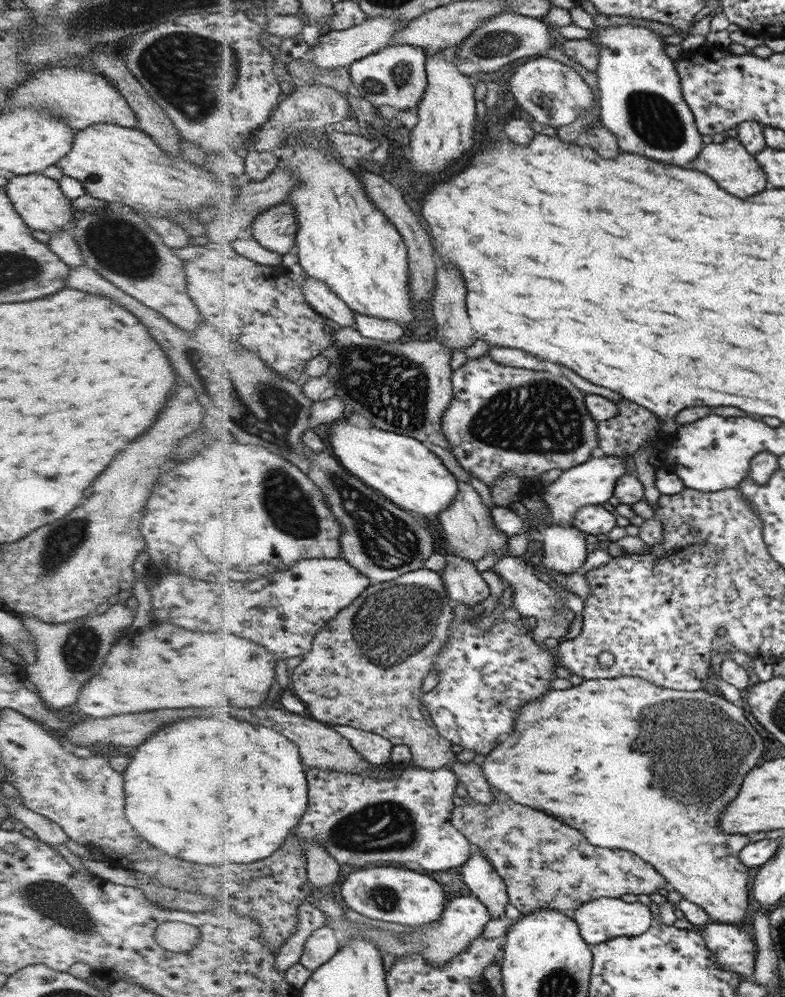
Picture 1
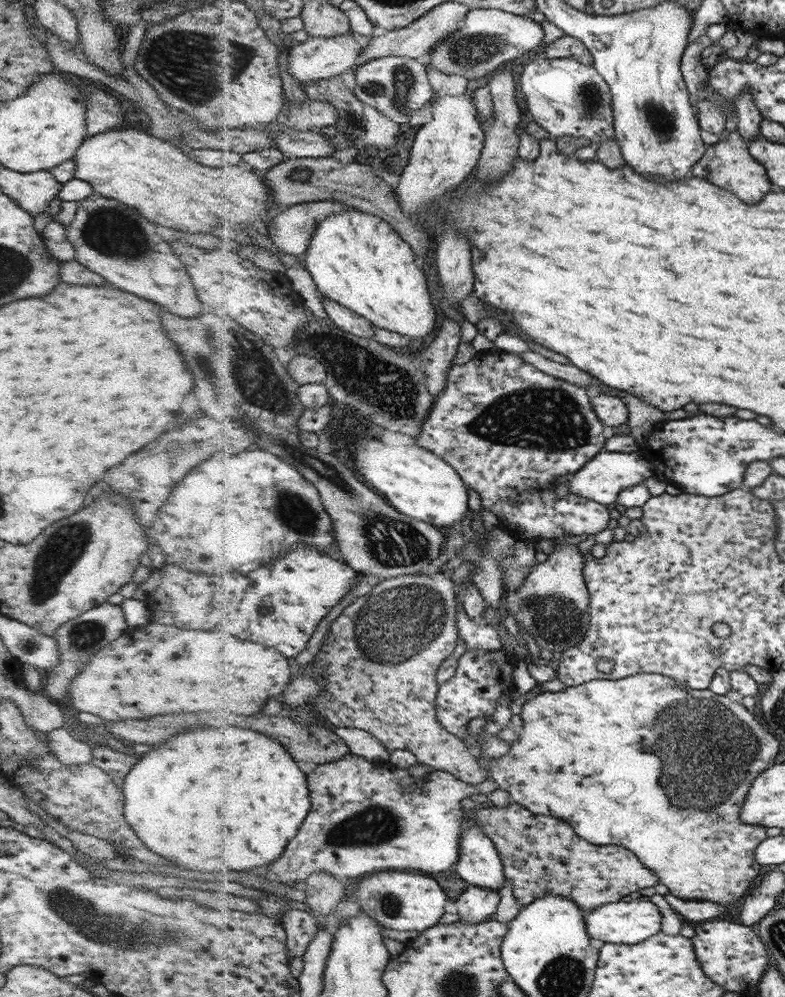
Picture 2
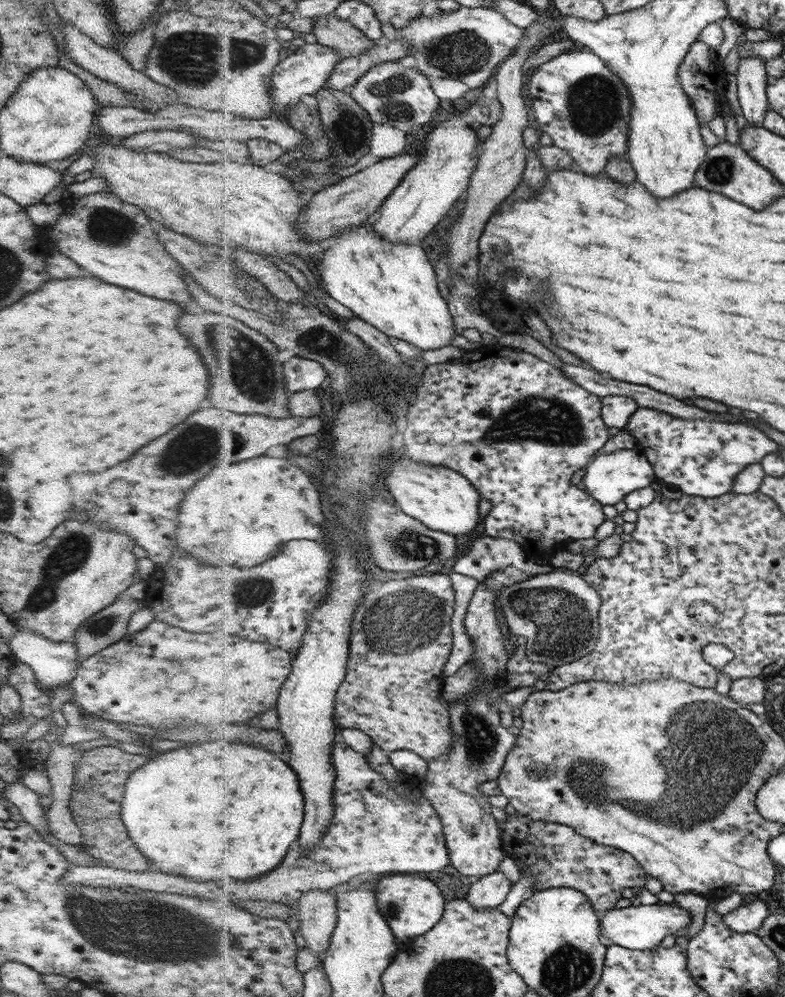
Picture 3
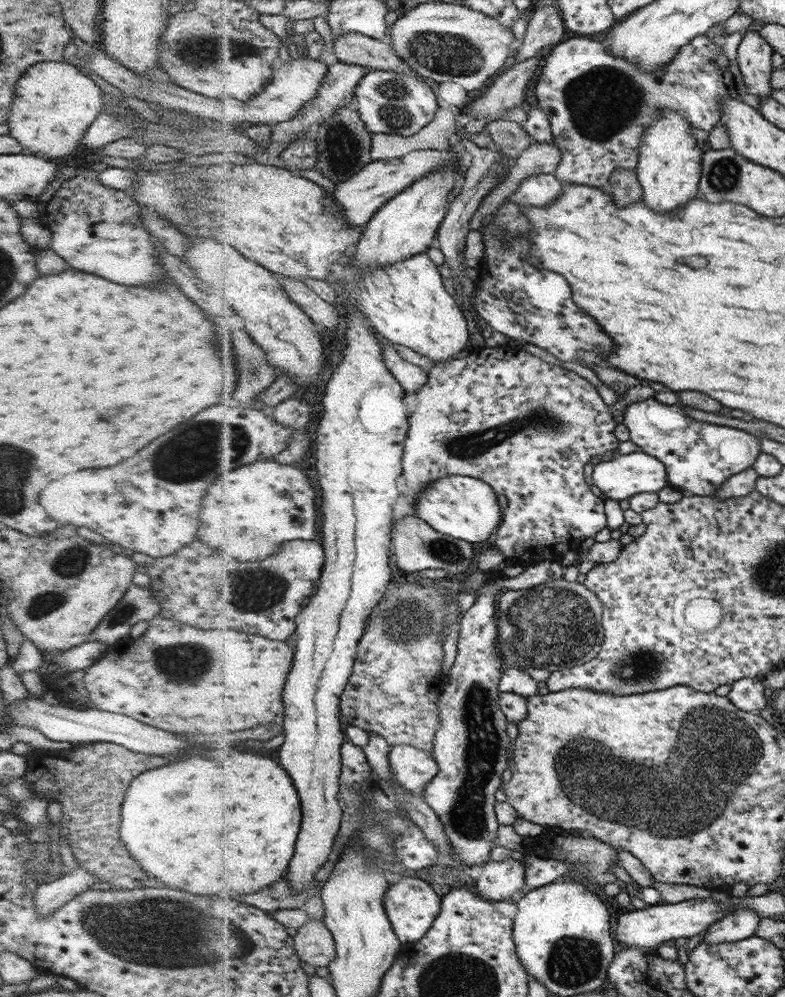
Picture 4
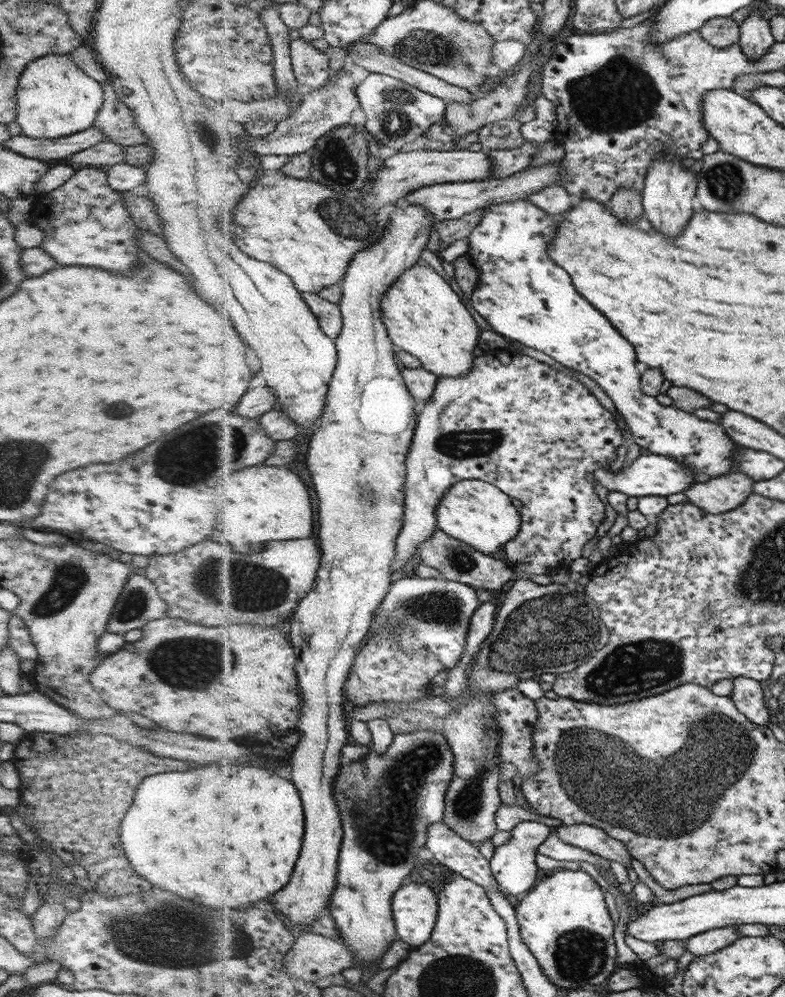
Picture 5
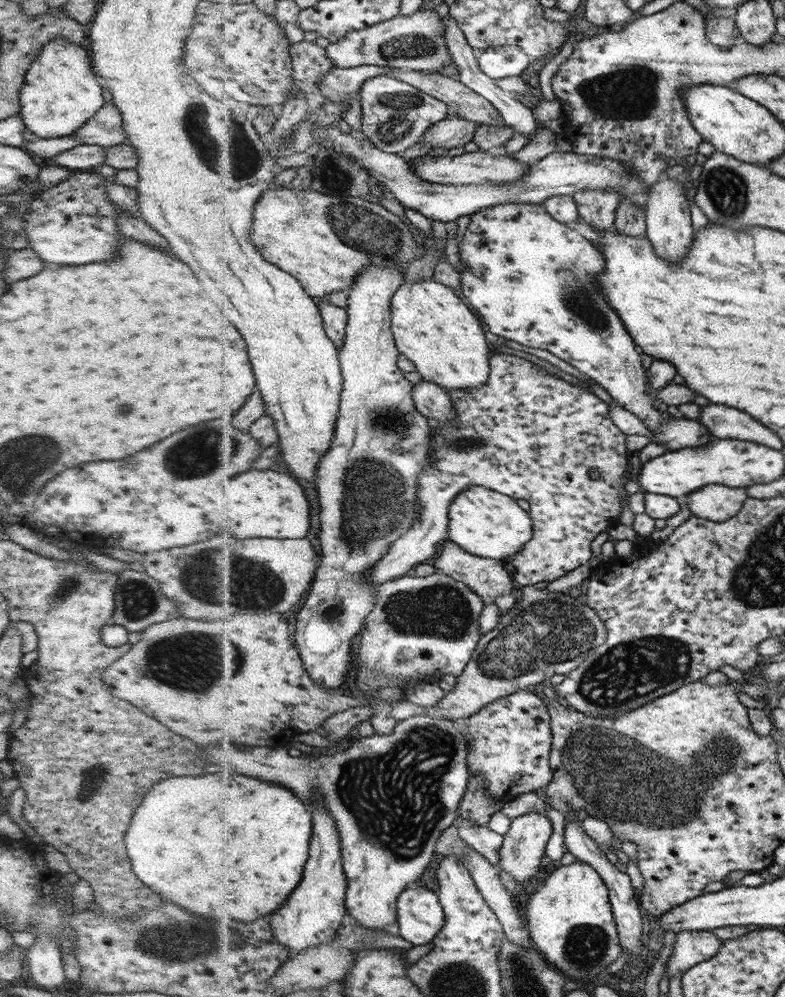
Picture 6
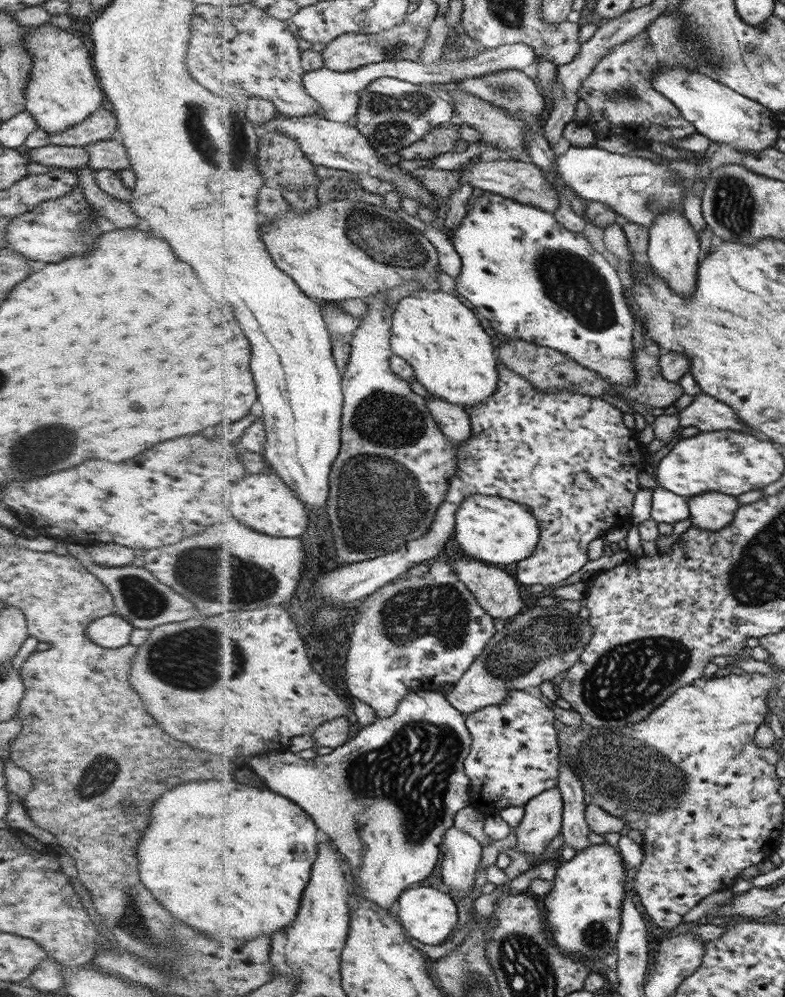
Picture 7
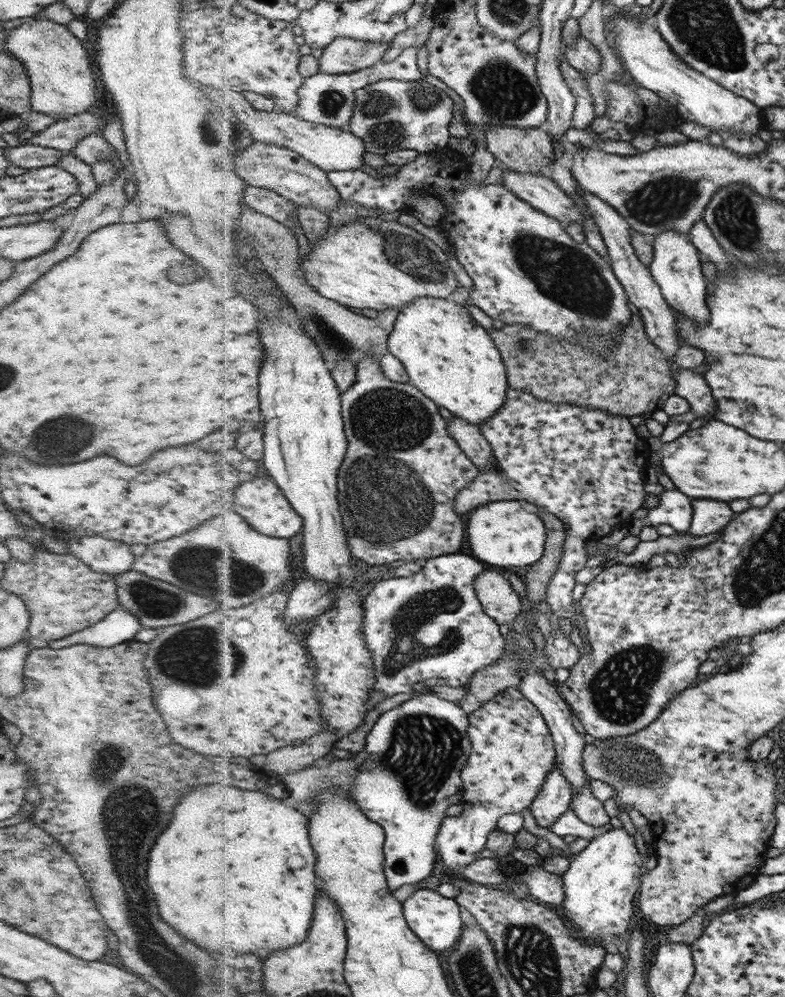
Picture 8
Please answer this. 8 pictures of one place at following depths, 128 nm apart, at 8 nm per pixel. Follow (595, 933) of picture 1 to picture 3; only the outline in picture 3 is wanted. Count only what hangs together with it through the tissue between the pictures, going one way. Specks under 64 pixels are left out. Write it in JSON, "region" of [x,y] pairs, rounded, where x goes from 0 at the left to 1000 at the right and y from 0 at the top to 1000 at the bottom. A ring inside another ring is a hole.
{"region":[[[813,905],[797,911],[780,912],[768,916],[768,942],[777,947],[795,951],[823,953],[842,947],[850,939],[869,933],[882,925],[882,917],[876,912],[862,907],[836,906],[818,908]]]}

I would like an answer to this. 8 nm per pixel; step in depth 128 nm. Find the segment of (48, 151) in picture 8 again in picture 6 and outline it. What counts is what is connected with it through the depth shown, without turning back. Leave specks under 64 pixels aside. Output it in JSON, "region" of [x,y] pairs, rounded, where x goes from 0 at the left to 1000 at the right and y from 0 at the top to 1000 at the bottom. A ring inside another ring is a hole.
{"region":[[[102,143],[97,148],[82,149],[76,154],[68,156],[71,165],[87,171],[111,172],[125,170],[132,164],[135,158],[134,148],[127,145]]]}

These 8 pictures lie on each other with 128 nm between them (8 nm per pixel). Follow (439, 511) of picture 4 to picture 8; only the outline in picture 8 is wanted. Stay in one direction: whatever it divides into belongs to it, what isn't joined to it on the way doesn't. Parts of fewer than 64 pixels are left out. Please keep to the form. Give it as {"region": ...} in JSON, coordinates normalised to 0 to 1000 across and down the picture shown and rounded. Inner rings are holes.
{"region":[[[641,502],[634,504],[622,504],[619,507],[606,508],[597,514],[597,534],[595,542],[599,556],[604,556],[613,564],[622,568],[647,571],[657,568],[675,568],[696,555],[697,535],[692,522],[679,512],[665,510],[659,502]]]}

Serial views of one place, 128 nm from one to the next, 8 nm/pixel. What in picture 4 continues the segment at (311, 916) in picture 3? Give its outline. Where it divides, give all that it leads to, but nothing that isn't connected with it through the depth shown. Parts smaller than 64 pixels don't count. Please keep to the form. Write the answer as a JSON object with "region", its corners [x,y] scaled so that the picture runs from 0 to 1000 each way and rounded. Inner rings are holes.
{"region":[[[395,920],[395,925],[376,935],[376,948],[390,970],[420,971],[429,962],[431,950],[424,933],[410,921]]]}

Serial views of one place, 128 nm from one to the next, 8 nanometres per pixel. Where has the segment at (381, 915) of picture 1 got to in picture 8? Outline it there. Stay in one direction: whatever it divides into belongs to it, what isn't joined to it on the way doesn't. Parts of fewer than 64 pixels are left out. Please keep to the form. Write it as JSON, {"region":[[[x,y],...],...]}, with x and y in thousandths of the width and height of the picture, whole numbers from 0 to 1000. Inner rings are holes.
{"region":[[[532,892],[513,906],[520,925],[530,937],[554,953],[575,953],[590,941],[589,908],[581,901],[569,901],[557,892]]]}

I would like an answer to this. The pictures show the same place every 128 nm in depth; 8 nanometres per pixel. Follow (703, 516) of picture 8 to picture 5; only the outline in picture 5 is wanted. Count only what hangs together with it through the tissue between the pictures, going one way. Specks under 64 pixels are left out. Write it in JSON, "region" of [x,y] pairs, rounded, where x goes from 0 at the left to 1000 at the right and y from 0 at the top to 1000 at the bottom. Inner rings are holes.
{"region":[[[927,473],[894,484],[884,484],[870,493],[875,504],[907,516],[940,510],[961,493],[962,482],[945,474]]]}

